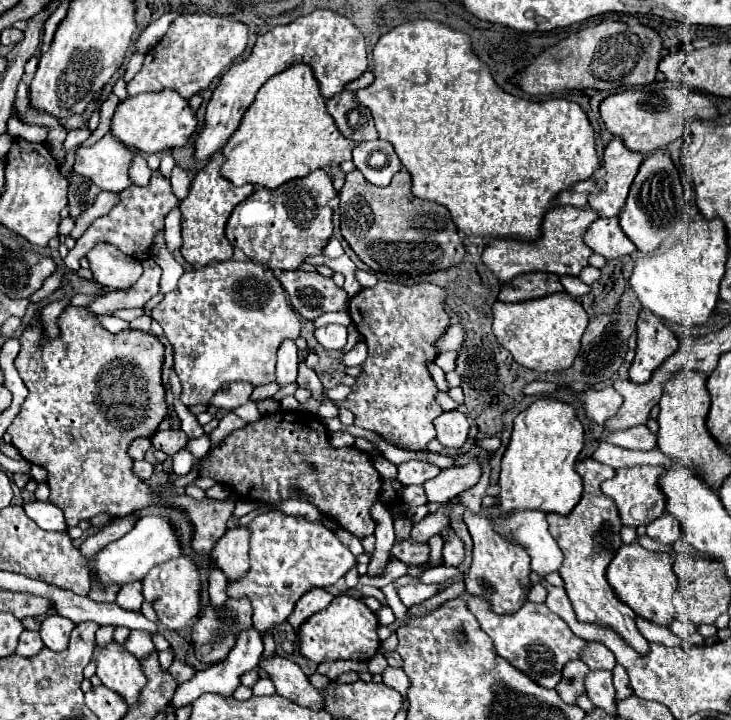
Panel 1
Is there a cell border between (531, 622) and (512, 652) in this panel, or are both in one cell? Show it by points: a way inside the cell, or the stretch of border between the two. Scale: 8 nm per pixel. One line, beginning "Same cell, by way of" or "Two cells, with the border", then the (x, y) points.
Same cell, by way of (522, 637)

